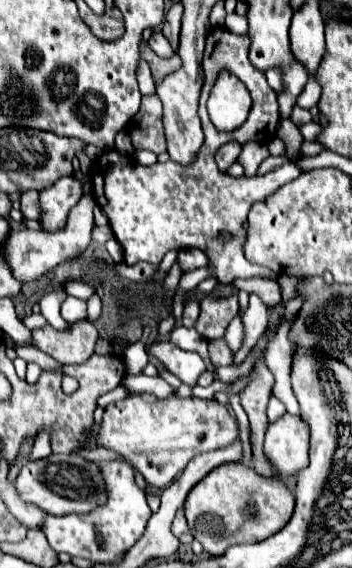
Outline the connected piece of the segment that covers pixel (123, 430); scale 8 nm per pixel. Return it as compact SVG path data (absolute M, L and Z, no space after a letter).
M134 394L126 400L120 400L116 404L106 406L104 410L104 420L100 426L100 432L96 436L98 446L106 446L118 454L122 454L132 466L138 468L138 472L144 476L144 480L154 486L154 488L166 488L182 470L184 466L200 452L210 452L218 450L224 446L230 446L238 440L238 422L236 418L228 412L226 406L222 406L216 400L202 400L202 398L178 398L174 394L172 398L160 400L152 394Z

